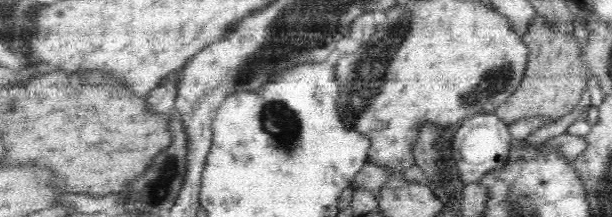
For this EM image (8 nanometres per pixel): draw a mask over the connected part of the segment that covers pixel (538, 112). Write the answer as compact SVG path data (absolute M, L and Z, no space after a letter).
M538 16L533 24L534 30L528 36L521 38L524 48L527 49L526 69L522 74L522 80L515 88L515 92L504 102L494 115L503 123L514 124L518 120L558 120L573 112L581 100L582 90L586 89L586 83L590 75L579 55L579 46L576 38L569 39L567 36L547 30L546 25Z

